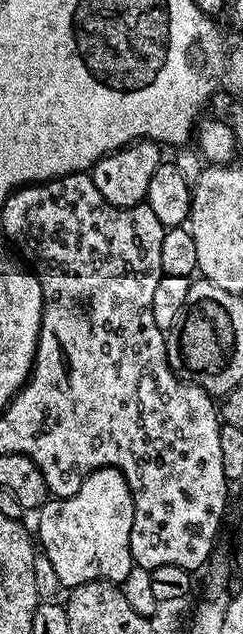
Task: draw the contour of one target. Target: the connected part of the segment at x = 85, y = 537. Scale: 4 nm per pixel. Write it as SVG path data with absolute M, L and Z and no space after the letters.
M94 469L87 479L83 479L75 495L46 501L36 517L36 540L55 567L55 574L62 586L72 587L103 580L120 583L127 579L127 571L135 567L129 546L133 496L125 476L117 469Z

